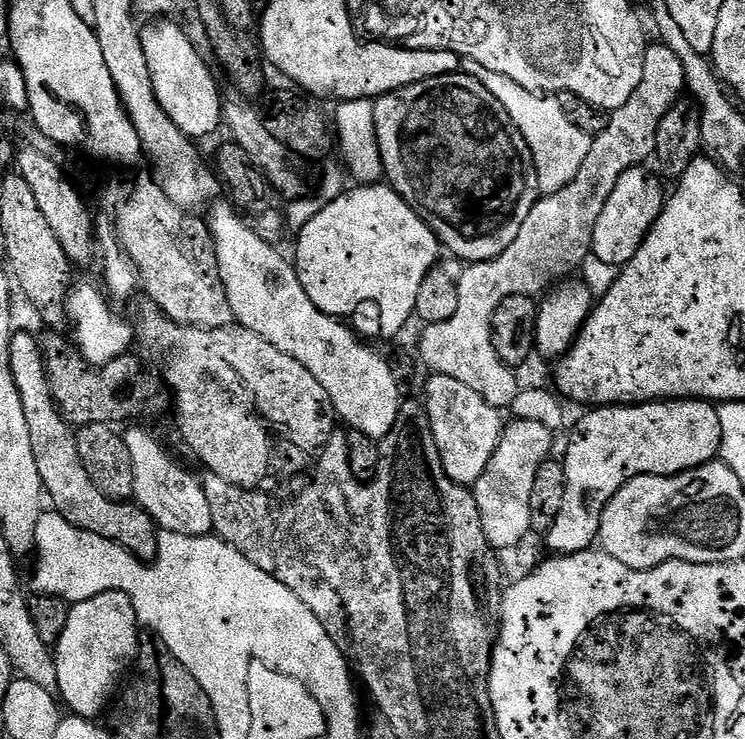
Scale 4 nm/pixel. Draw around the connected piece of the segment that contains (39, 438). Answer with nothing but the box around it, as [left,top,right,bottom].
[10,331,160,560]

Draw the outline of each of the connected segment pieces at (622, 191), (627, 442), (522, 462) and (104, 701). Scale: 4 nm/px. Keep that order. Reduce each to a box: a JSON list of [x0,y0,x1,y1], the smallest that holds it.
[[591,166,666,268],[546,400,722,553],[471,419,553,548],[54,592,141,718]]

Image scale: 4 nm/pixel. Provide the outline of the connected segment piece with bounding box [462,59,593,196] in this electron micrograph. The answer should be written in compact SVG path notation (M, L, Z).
M470 59L463 61L462 68L468 75L478 78L478 82L482 82L482 86L486 86L486 90L490 90L490 94L494 94L494 98L498 98L502 106L506 106L506 114L510 114L514 126L518 126L528 147L537 189L543 195L549 196L570 183L578 174L579 167L586 159L586 154L590 152L593 137L578 130L578 126L574 126L574 122L570 122L566 114L562 114L559 99L552 94L526 90L518 86L518 82L510 82L506 74L497 74L496 71Z

